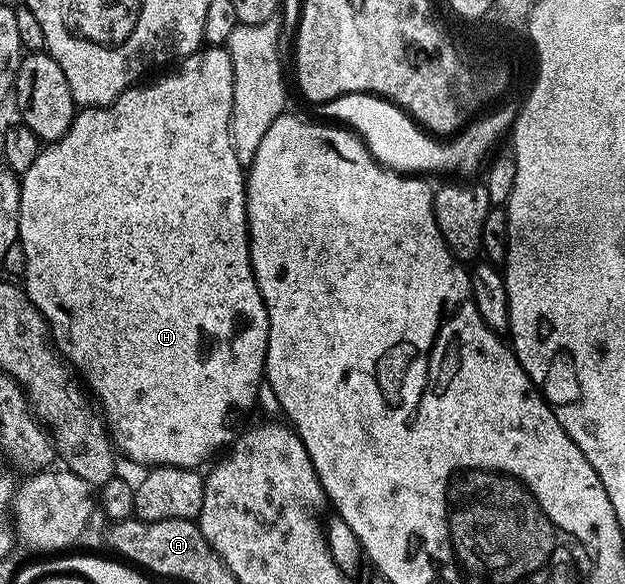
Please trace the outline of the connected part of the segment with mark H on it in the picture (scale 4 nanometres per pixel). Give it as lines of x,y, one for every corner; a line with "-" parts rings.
203,47
190,57
181,58
179,67
175,73
154,81
151,85
138,83
133,87
125,89
117,99
110,105
101,107
82,107
75,112
74,121
71,122
67,131
58,141
49,142
36,155
36,163
28,167
28,171
21,174
20,184
22,194
20,195
20,227
18,228
18,240
23,247
26,256
26,271
24,274
24,288
26,296
38,309
43,322
48,326
52,345
59,354
66,353
65,360
75,365
82,372
84,380
90,384
92,392
98,396
102,404
102,413
110,424
110,433
114,436
113,444
117,452
122,453
130,461
145,467
173,467
175,469
194,469
198,467
205,457
210,457
218,448
229,446
236,436
238,424
242,416
254,405
258,397
258,388
263,388
264,374
266,371
266,348
268,347
268,311
264,299
258,290
258,284
254,278
254,272
250,266
250,239
246,231
246,178
244,167
236,159
236,151
232,151
230,142
230,116
232,115
232,99
234,98
234,76
232,75
232,59
230,50
225,47

